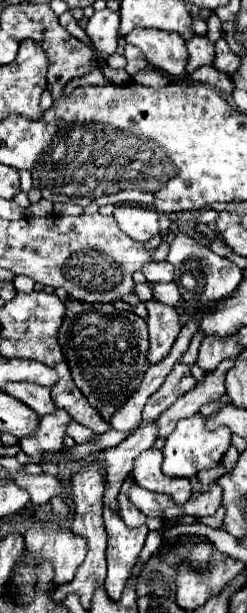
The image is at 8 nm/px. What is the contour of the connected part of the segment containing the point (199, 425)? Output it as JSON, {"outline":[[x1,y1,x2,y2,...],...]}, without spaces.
{"outline":[[196,413,192,417,180,419,174,433,168,435,166,445,162,449,164,453,164,463,162,463,162,471,170,477,194,477,200,471,208,471,212,467,216,467,224,453,230,447,230,429,228,427,218,427,218,429,208,429,206,427,206,417,202,413]]}

